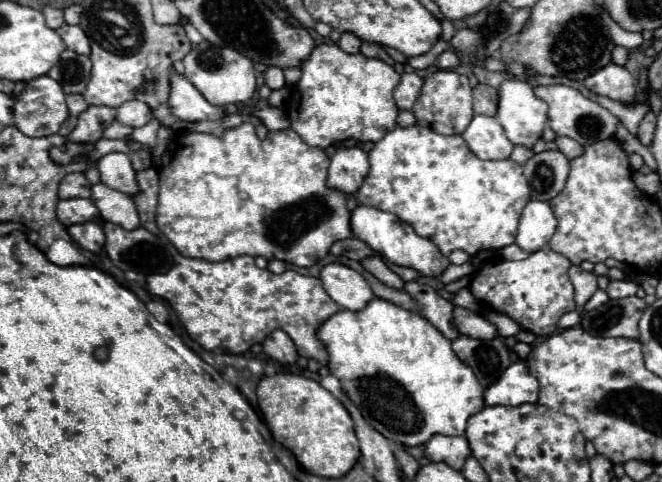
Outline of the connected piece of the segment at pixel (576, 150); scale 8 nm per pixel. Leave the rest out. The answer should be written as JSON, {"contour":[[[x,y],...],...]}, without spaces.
{"contour":[[[556,137],[554,143],[558,145],[558,149],[560,149],[568,159],[574,159],[576,155],[582,155],[582,151],[584,151],[582,145],[576,143],[576,141],[570,139],[570,137]]]}

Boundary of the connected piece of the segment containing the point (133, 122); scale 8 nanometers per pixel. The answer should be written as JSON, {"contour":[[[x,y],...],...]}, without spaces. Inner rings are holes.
{"contour":[[[126,101],[116,109],[116,121],[128,127],[144,127],[152,119],[152,109],[142,101]]]}

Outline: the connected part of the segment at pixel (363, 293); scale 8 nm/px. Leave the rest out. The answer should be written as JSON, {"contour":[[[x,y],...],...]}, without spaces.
{"contour":[[[328,263],[320,271],[320,281],[326,293],[342,307],[360,311],[374,297],[366,279],[344,263]]]}

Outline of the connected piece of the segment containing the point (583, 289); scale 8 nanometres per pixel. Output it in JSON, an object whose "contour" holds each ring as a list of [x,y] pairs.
{"contour":[[[572,265],[568,271],[570,281],[576,289],[576,305],[578,309],[584,307],[584,303],[594,295],[594,291],[598,289],[596,285],[596,275],[594,273],[588,273],[588,271],[582,271],[578,265]]]}

